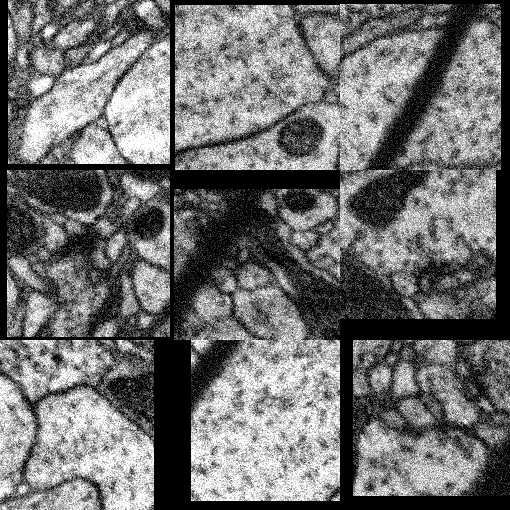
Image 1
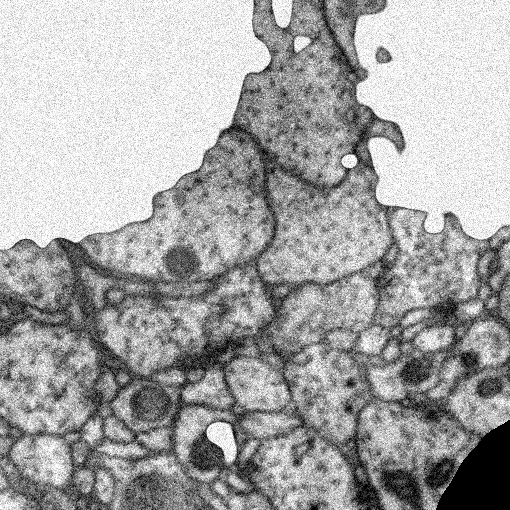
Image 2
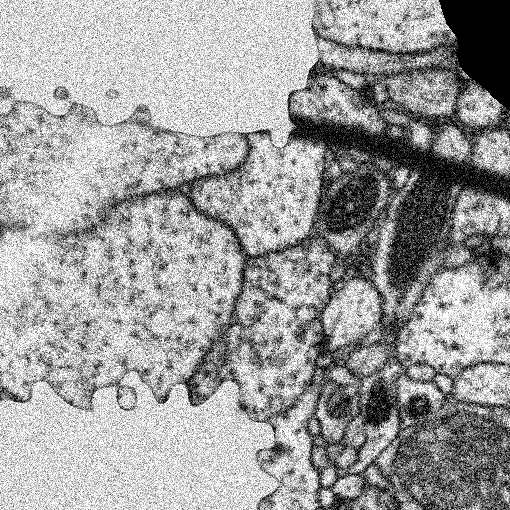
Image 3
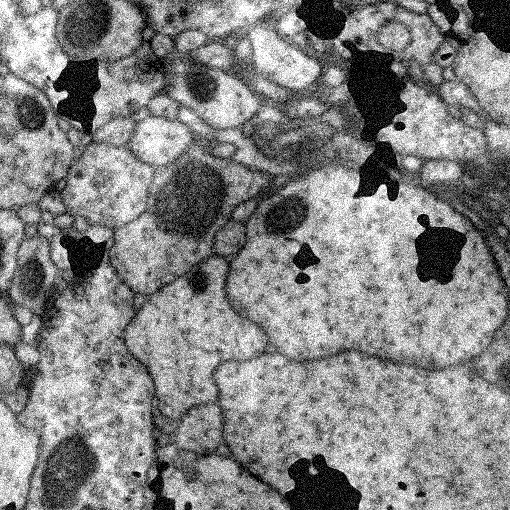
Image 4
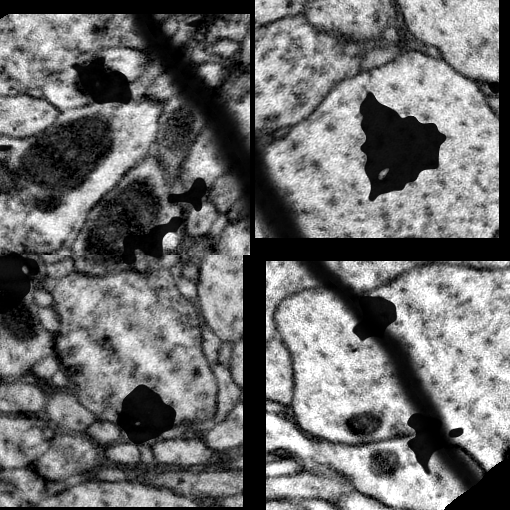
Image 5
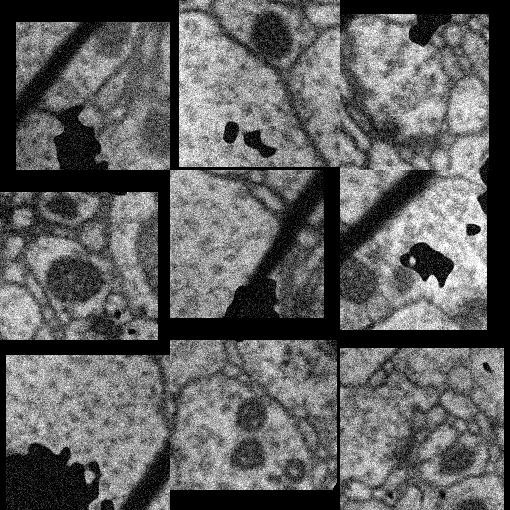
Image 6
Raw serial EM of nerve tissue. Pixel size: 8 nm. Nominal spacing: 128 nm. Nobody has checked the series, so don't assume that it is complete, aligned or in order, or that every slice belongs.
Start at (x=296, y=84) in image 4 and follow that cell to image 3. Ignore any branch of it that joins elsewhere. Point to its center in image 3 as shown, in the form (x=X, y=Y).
(x=336, y=406)

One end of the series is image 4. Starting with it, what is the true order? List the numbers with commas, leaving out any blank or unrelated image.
4, 6, 2, 3, 1, 5

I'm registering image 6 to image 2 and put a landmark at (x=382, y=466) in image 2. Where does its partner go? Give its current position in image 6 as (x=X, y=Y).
(x=241, y=408)

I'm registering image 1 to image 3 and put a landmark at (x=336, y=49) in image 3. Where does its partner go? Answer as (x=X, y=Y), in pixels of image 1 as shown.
(x=123, y=68)

